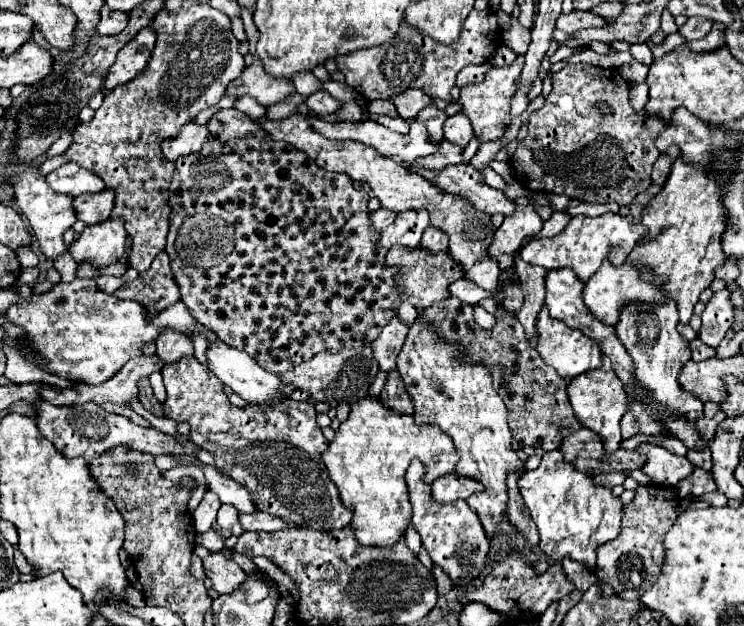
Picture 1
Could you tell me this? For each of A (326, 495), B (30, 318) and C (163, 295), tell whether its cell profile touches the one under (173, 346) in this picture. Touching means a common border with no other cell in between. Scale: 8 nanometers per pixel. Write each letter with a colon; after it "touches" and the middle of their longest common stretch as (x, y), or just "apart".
A: touches (179, 359)
B: touches (175, 331)
C: apart

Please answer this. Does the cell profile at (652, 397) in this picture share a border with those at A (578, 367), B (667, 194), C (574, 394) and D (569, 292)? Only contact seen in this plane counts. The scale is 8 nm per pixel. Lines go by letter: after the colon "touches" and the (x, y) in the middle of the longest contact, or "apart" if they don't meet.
A: apart
B: touches (650, 303)
C: touches (627, 402)
D: touches (633, 367)

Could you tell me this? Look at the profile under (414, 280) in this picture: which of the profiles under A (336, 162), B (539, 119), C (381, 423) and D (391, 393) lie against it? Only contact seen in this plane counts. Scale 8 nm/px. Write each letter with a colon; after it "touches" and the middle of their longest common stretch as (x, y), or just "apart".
A: touches (455, 262)
B: apart
C: apart
D: apart

